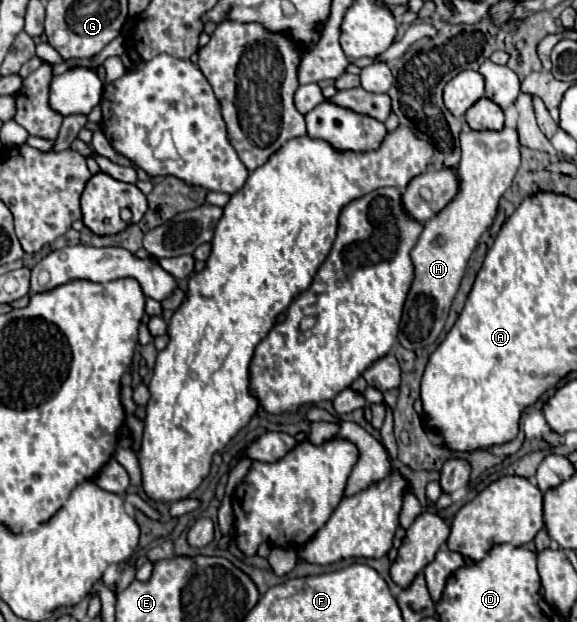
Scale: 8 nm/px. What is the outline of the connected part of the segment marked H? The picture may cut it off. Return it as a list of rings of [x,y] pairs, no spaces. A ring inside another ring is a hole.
[[[504,128],[500,132],[462,130],[460,146],[462,160],[456,168],[460,178],[460,192],[438,216],[424,224],[418,244],[410,252],[416,276],[404,304],[404,314],[398,332],[398,342],[406,350],[430,346],[442,332],[450,304],[464,276],[468,258],[484,230],[492,224],[498,200],[510,188],[520,166],[520,144],[514,128]]]

